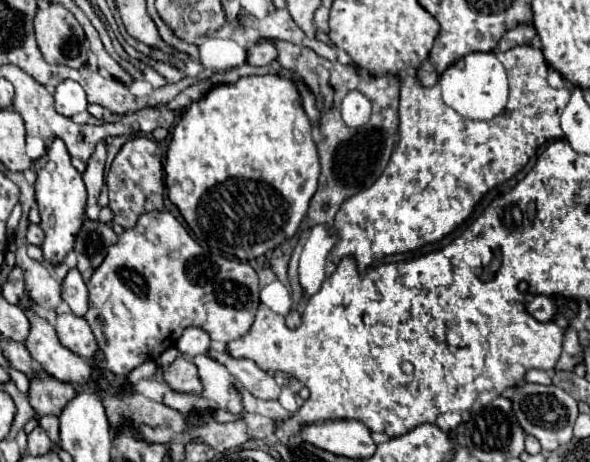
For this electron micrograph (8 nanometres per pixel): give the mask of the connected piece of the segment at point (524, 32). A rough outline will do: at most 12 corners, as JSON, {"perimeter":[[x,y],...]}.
{"perimeter":[[518,24],[500,38],[498,50],[528,44],[536,30]]}

